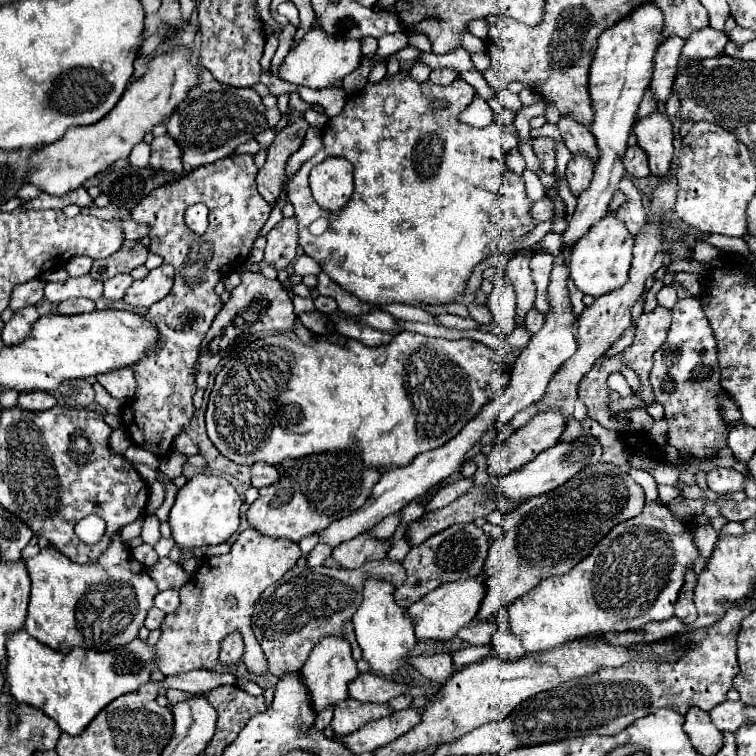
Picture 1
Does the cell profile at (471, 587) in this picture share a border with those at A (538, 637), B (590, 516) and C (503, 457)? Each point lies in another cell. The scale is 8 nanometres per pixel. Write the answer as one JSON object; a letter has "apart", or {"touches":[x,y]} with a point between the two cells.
{"A":"apart","B":{"touches":[484,594]},"C":"apart"}

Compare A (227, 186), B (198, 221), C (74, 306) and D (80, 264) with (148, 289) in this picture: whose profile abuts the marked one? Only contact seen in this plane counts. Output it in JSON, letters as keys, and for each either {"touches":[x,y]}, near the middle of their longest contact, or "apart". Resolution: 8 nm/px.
{"A":{"touches":[171,286]},"B":"apart","C":"apart","D":"apart"}

